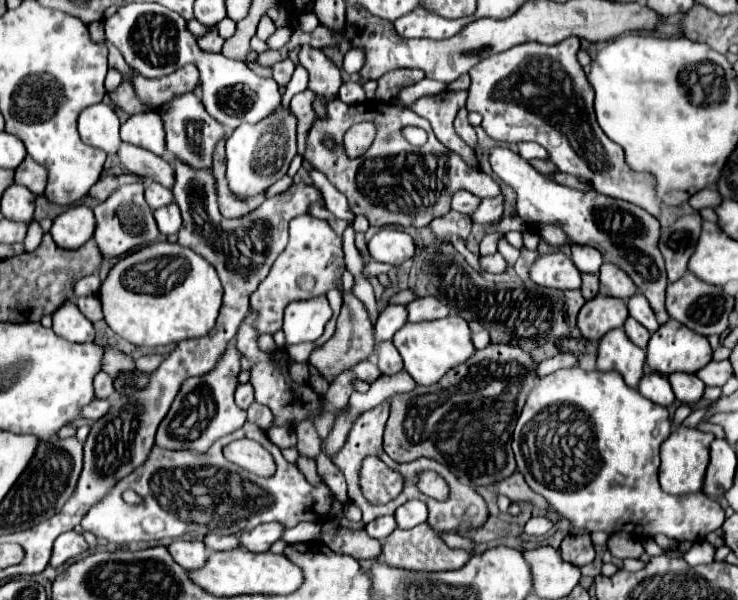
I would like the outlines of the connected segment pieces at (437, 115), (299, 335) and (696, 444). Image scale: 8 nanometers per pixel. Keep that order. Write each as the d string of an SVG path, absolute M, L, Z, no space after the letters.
M444 90L436 96L424 96L422 100L414 102L412 110L432 124L436 138L446 148L450 148L452 152L458 152L464 160L470 160L470 164L478 164L474 150L468 148L468 144L454 130L454 118L458 114L458 106L462 108L466 104L466 96L468 92L464 90L460 92Z
M326 296L310 300L294 300L284 311L284 332L288 344L314 342L322 336L332 308Z
M678 426L662 444L660 448L660 486L668 494L690 494L702 490L704 474L708 468L708 456L710 456L710 442L714 440L714 434L700 432L696 428Z

